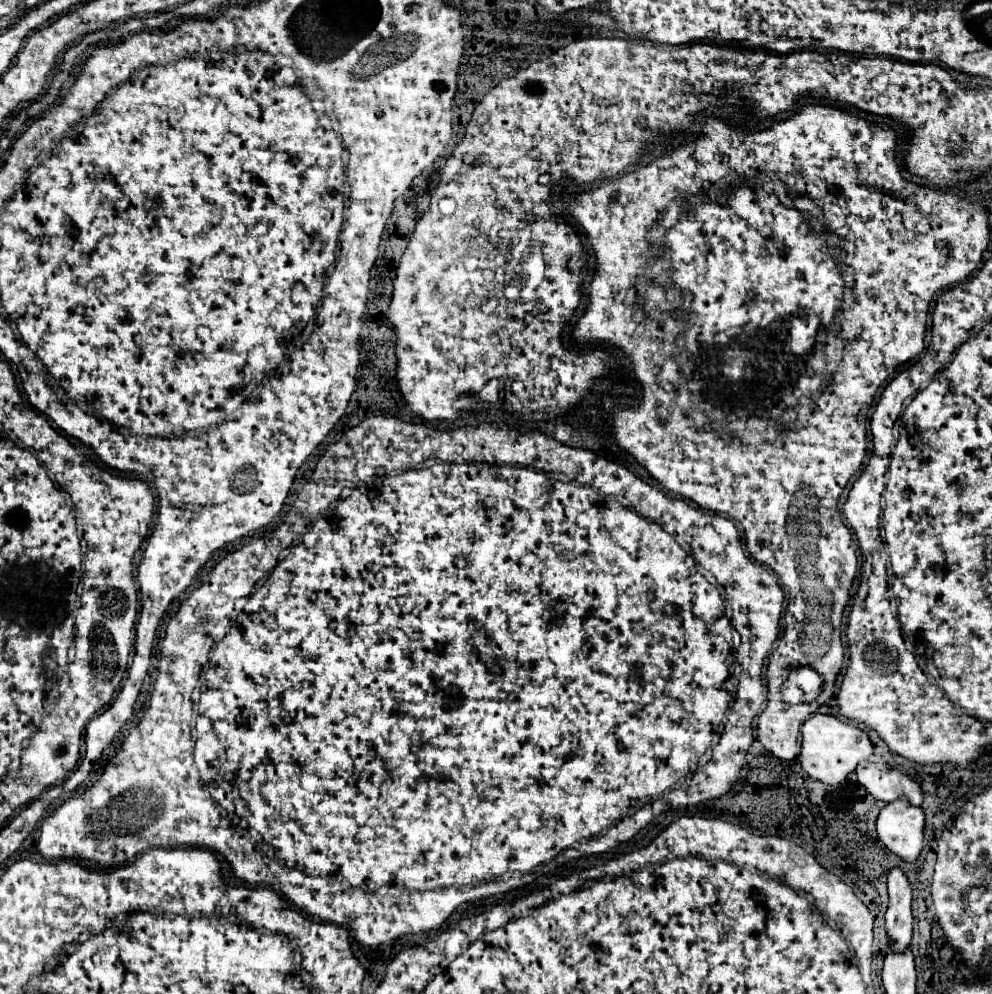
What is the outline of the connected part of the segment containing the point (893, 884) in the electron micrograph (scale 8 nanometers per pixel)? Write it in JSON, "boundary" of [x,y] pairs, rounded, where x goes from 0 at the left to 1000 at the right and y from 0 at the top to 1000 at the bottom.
{"boundary":[[[909,874],[895,878],[895,914],[893,939],[903,959],[911,959],[919,945],[919,894]]]}

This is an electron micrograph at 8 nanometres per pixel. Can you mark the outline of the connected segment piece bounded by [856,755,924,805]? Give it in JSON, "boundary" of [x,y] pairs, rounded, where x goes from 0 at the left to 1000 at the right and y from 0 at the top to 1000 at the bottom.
{"boundary":[[[877,760],[875,766],[869,766],[863,774],[863,780],[865,788],[889,808],[899,808],[911,802],[917,810],[929,810],[931,800],[927,790],[911,778],[895,772],[887,760]]]}

